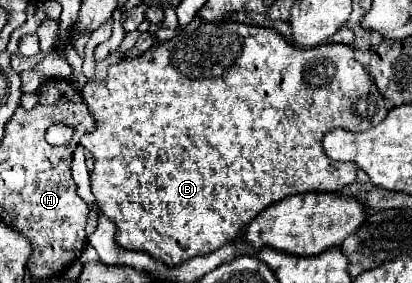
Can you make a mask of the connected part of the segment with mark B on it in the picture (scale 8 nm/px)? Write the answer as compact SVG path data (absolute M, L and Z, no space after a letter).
M235 21L205 23L191 37L177 35L169 41L155 43L155 49L147 49L139 57L127 57L119 65L111 65L105 81L87 81L81 89L81 95L87 107L91 109L91 115L97 121L95 131L81 137L81 145L87 151L91 151L95 157L95 169L91 171L91 191L99 201L103 215L117 225L117 235L115 235L117 243L123 249L147 251L151 257L161 259L169 267L185 263L187 259L197 255L207 255L223 247L225 243L235 241L237 237L243 235L245 227L261 211L265 211L267 207L289 195L299 195L309 191L339 191L351 181L355 181L357 165L331 161L321 145L323 135L337 127L347 131L367 131L379 125L387 115L383 95L379 93L377 85L371 81L367 69L355 59L355 49L351 45L325 43L313 49L303 49L285 41L285 37L281 37L271 27L257 27L257 25L245 25Z

